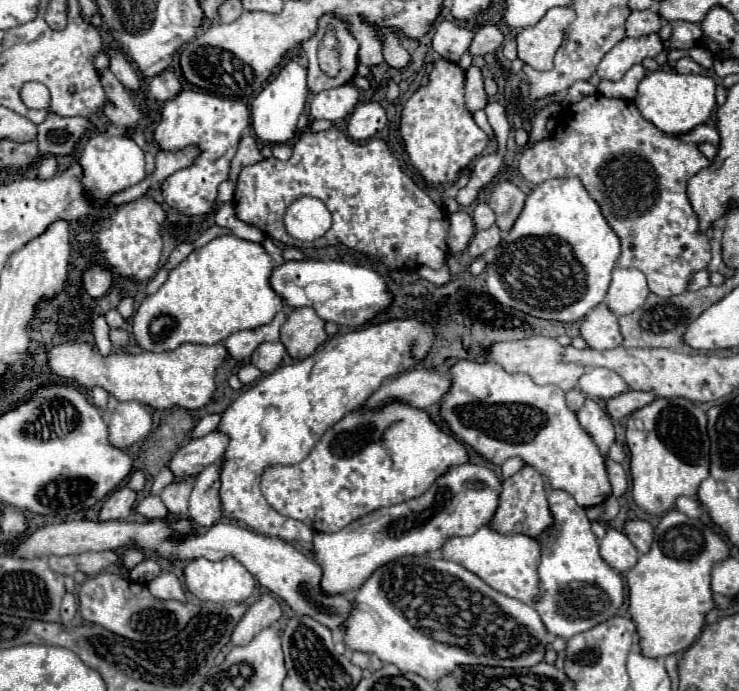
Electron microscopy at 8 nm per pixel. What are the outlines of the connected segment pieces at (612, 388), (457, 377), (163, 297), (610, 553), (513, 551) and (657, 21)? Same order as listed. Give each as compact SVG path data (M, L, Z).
M594 367L586 373L586 377L582 377L582 381L578 381L578 387L588 395L588 397L598 397L598 399L612 399L620 393L628 391L626 381L622 381L622 377L610 369L602 369L602 367Z
M458 361L452 367L454 385L450 393L442 399L442 417L450 421L450 429L470 447L476 449L482 457L492 461L494 465L502 465L510 457L520 457L538 473L550 479L554 489L568 491L576 503L584 509L600 505L612 495L612 487L606 473L606 459L592 441L592 437L580 427L578 417L566 405L566 393L556 385L536 385L526 373L508 373L496 363L474 363L474 361Z
M232 233L212 239L204 247L194 249L176 269L170 271L168 281L154 295L148 295L142 301L132 319L132 333L136 337L136 343L144 351L162 353L172 351L184 343L216 345L236 331L268 325L274 319L274 315L282 311L282 297L270 287L272 271L272 257L264 251L260 243L244 241Z
M608 529L608 533L600 541L600 555L616 571L632 569L640 557L640 553L632 545L632 541L616 529Z
M480 527L474 535L450 537L442 547L442 559L456 561L470 573L478 575L492 589L512 599L518 599L526 605L534 605L542 595L540 577L538 577L540 543L534 537L526 537L524 533L502 535L490 527Z
M632 11L626 21L628 37L642 37L650 33L658 33L662 27L662 17L656 11Z

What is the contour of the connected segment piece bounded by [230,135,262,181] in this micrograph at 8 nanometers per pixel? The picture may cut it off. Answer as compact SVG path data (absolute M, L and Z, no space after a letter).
M244 135L244 137L240 139L238 151L236 151L234 159L232 159L230 179L232 179L232 181L236 181L236 179L238 179L238 173L240 173L240 169L242 169L242 167L246 167L246 165L254 165L254 163L258 163L260 159L262 159L262 155L260 155L260 151L258 151L258 145L256 145L254 137Z

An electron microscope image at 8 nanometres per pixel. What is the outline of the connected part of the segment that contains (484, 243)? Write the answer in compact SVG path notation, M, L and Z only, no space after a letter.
M492 225L490 229L484 229L484 231L476 231L470 245L468 245L468 253L470 257L480 257L484 251L496 247L500 243L500 229L496 225Z

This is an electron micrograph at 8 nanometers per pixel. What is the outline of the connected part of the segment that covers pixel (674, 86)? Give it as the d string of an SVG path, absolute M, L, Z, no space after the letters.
M656 70L648 73L640 85L636 95L636 105L640 113L652 121L660 131L668 135L684 135L690 133L694 127L706 123L712 115L712 109L716 105L714 99L716 83L714 79L706 75L680 75L680 73L666 73L664 70Z

